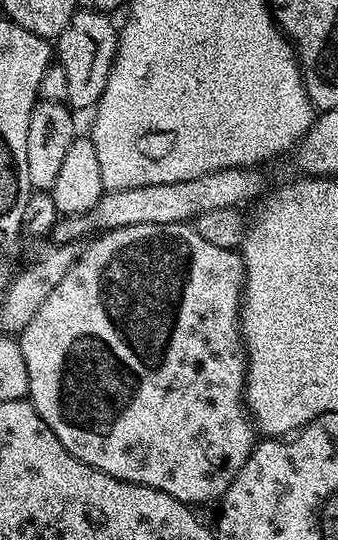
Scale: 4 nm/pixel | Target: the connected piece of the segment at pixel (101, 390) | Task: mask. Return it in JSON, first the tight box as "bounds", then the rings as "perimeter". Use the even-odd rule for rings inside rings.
{"bounds":[20,223,256,506],"perimeter":[[[189,223],[111,228],[95,235],[90,242],[87,248],[79,251],[78,260],[68,274],[60,278],[56,290],[44,298],[44,306],[40,306],[32,322],[28,322],[20,334],[24,366],[28,370],[29,402],[36,414],[48,422],[52,434],[60,438],[64,450],[80,458],[80,462],[121,480],[172,494],[172,498],[191,506],[199,506],[205,500],[217,501],[226,493],[228,486],[232,486],[232,478],[240,474],[240,466],[248,462],[256,443],[254,422],[244,407],[244,397],[248,392],[248,352],[240,327],[242,294],[246,287],[246,267],[242,264],[241,255],[233,248],[212,246],[212,242],[202,238]]]}

